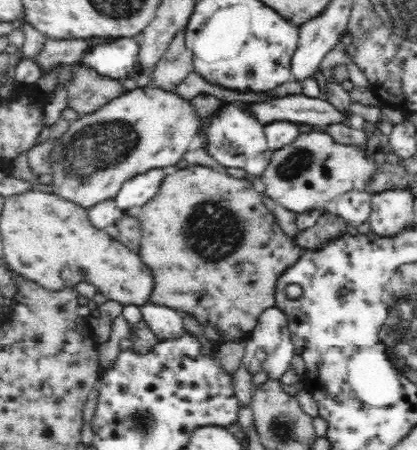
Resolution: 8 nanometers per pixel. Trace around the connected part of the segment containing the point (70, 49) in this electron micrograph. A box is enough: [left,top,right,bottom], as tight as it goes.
[31,38,94,67]

